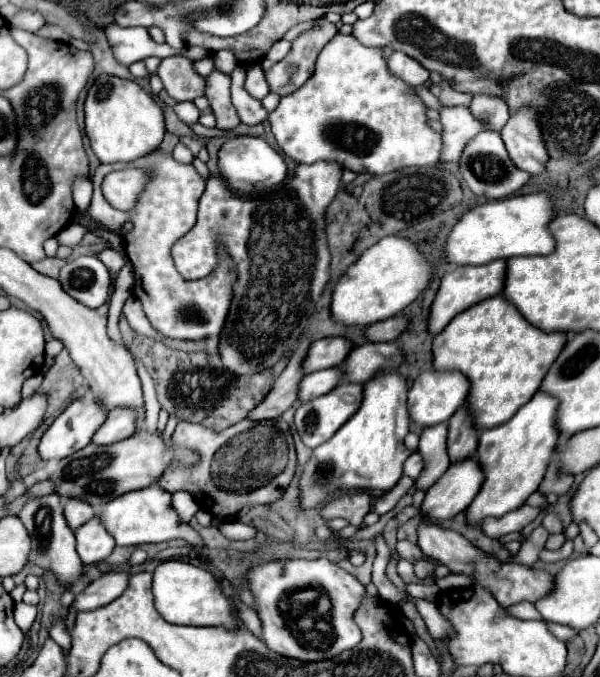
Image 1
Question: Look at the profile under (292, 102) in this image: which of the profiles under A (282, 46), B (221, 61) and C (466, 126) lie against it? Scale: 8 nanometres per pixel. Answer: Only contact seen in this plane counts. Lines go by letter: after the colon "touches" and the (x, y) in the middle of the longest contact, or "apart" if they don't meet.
A: apart
B: apart
C: touches (421, 98)

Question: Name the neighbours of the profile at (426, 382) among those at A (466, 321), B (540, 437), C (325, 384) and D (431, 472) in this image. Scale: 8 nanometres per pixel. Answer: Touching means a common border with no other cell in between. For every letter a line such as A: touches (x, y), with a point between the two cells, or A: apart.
A: touches (460, 375)
B: apart
C: apart
D: touches (434, 424)

